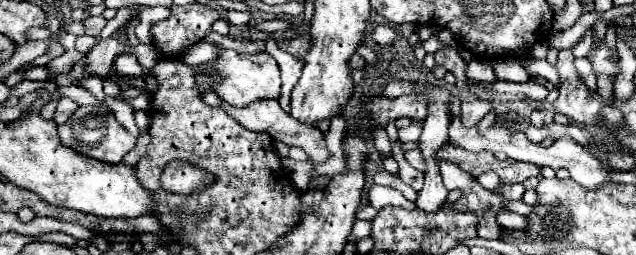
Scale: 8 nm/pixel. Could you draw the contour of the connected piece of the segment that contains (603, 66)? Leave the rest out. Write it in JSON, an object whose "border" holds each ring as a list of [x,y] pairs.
{"border":[[[600,44],[598,50],[590,52],[588,58],[592,60],[592,66],[594,66],[594,72],[596,74],[602,74],[602,72],[604,74],[612,74],[612,76],[618,74],[618,66],[610,62],[610,50],[604,44]]]}

